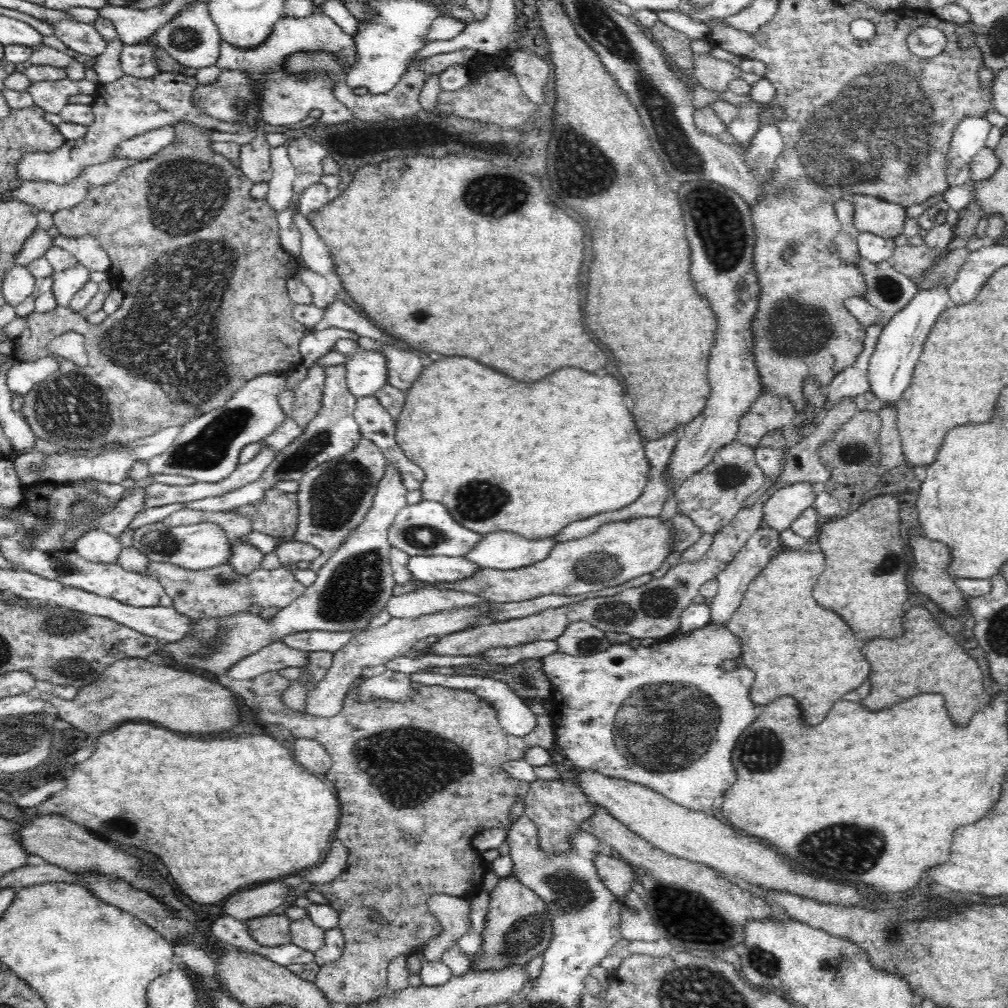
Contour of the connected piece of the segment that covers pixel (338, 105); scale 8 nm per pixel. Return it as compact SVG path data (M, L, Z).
M314 11L310 16L296 18L286 14L274 24L270 36L254 48L244 49L244 47L234 46L222 39L219 48L220 56L215 65L222 71L244 71L245 76L256 83L258 93L260 93L260 115L266 124L288 127L290 124L298 124L306 120L310 110L316 110L318 114L324 115L322 120L326 126L330 124L338 126L338 124L352 122L355 116L335 97L333 93L335 82L331 74L316 70L304 78L298 78L295 74L285 70L284 59L288 58L289 54L300 51L324 50L340 57L340 63L344 65L347 74L355 61L355 44L352 37L346 34L330 15Z

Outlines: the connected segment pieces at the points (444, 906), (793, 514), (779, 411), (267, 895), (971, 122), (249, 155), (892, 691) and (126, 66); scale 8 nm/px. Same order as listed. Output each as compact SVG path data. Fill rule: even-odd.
M434 894L428 898L428 909L440 921L441 933L430 938L422 951L426 961L438 962L448 948L457 944L458 938L472 930L470 903L458 896Z
M811 482L785 484L764 503L763 519L771 529L780 532L790 529L792 522L812 507L816 498Z
M760 392L748 414L738 422L736 441L751 447L758 447L760 439L771 430L781 429L796 419L794 405L781 396Z
M282 879L266 882L264 886L258 886L254 890L231 894L226 898L223 910L241 921L264 916L284 903L290 890L292 887Z
M966 116L954 130L950 140L949 153L945 164L945 173L950 186L971 185L970 164L986 147L986 141L992 124L979 116Z
M257 130L254 140L240 147L239 168L252 182L269 182L275 175L270 162L271 146L267 141L267 132Z
M914 606L906 614L906 634L900 638L878 638L862 648L862 654L872 666L872 692L864 702L868 710L884 710L916 694L934 692L946 700L946 710L956 726L968 726L979 706L983 692L983 672L980 662L964 652L964 648L948 636L932 618L932 614Z
M148 37L137 45L123 45L120 60L123 71L136 78L152 78L160 73L156 65L156 45Z

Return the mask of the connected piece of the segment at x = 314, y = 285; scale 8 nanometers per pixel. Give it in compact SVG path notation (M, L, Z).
M304 266L298 275L308 286L312 303L322 310L332 306L339 299L338 296L344 293L340 277L336 273L318 274Z

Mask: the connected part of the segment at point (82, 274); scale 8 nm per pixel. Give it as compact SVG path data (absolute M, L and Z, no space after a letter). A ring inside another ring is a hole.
M78 264L75 268L53 274L54 284L51 291L54 292L58 306L69 307L70 300L74 298L76 292L89 282L90 273L86 267Z

